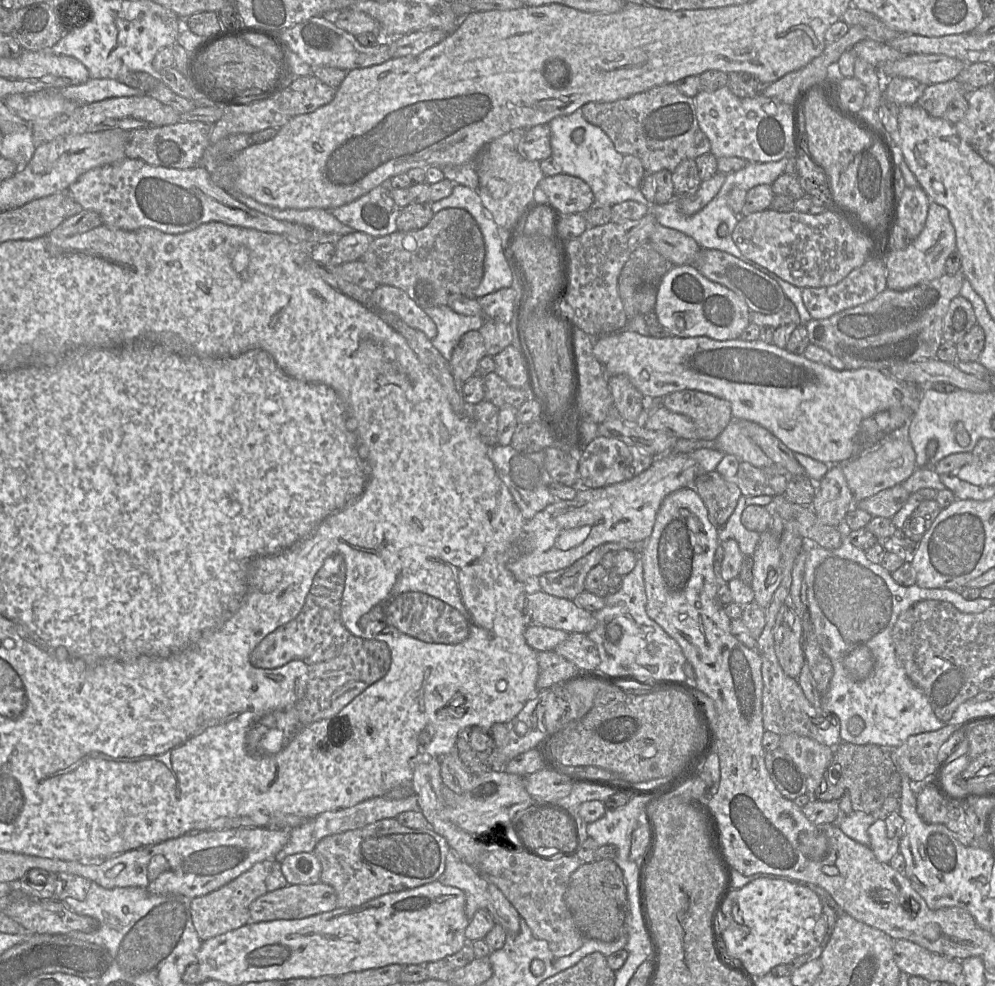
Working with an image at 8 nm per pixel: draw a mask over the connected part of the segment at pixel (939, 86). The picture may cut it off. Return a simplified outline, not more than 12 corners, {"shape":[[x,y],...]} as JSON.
{"shape":[[957,79],[927,86],[916,105],[942,118],[956,95],[971,91]]}

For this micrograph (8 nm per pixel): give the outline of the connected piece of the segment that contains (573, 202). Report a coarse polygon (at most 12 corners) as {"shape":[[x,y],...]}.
{"shape":[[565,173],[545,176],[539,188],[560,219],[594,202],[589,185]]}

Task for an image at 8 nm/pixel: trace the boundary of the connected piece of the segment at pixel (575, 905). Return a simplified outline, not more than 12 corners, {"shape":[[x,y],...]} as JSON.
{"shape":[[612,859],[582,864],[565,903],[586,939],[625,931],[627,887]]}

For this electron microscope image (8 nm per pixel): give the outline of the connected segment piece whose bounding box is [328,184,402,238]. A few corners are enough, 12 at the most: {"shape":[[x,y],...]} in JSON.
{"shape":[[386,184],[328,211],[379,238],[398,230],[401,210]]}

